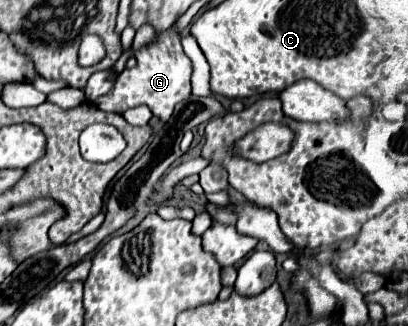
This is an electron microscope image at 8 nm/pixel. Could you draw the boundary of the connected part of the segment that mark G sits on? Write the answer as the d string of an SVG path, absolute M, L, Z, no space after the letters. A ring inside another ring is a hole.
M169 29L169 33L157 35L157 41L137 51L135 57L137 57L137 65L133 69L121 71L115 83L115 89L95 99L95 105L101 111L113 111L113 113L125 113L125 109L147 105L155 117L159 117L161 121L167 121L173 115L175 105L191 95L191 73L193 73L191 59L187 55L177 55L175 29Z

